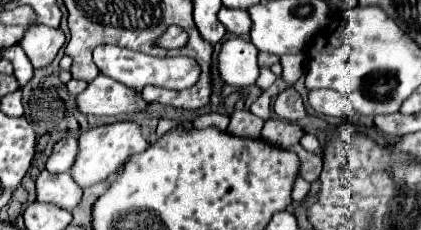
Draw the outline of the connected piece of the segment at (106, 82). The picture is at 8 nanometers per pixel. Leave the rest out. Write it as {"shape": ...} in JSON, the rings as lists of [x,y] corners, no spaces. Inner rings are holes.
{"shape":[[[99,74],[89,86],[75,96],[77,110],[89,116],[117,116],[145,110],[145,100],[135,96],[133,90],[121,86],[117,80]]]}

